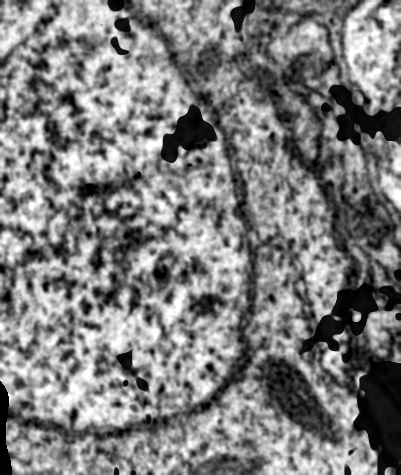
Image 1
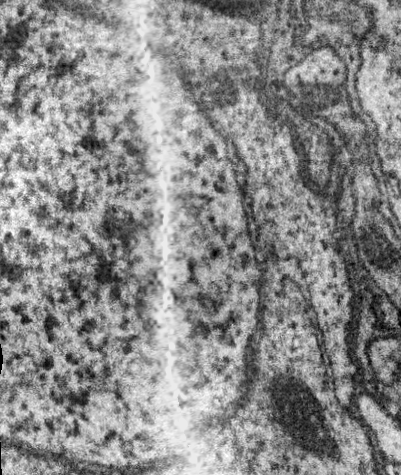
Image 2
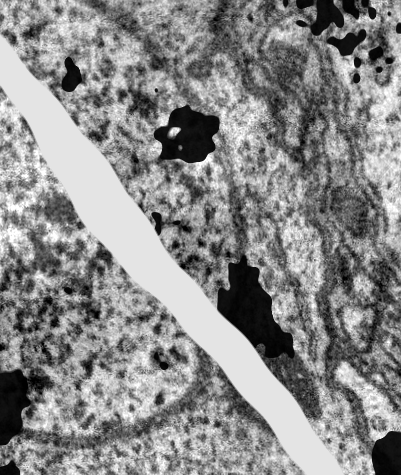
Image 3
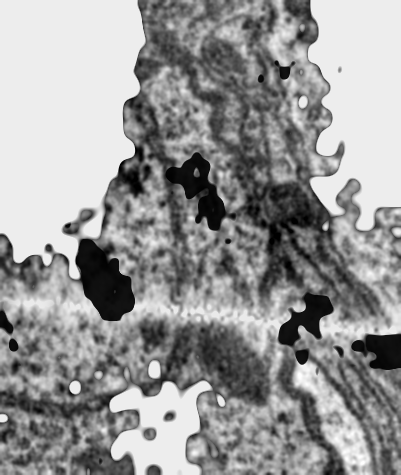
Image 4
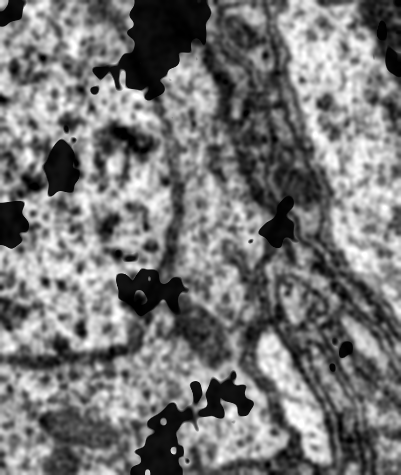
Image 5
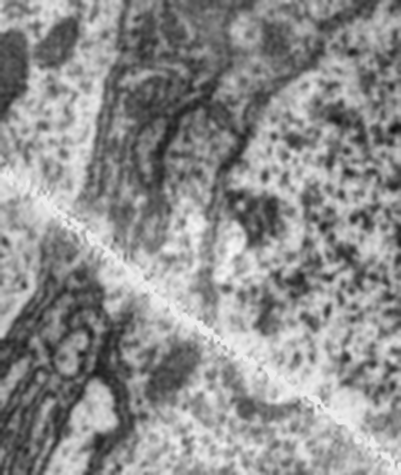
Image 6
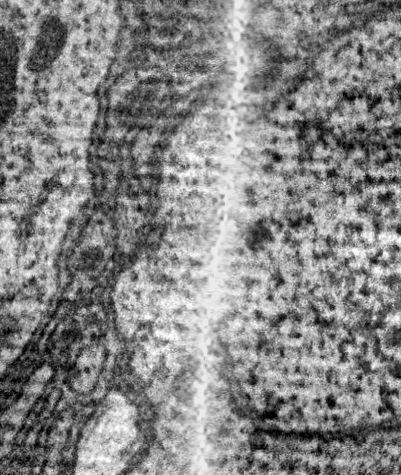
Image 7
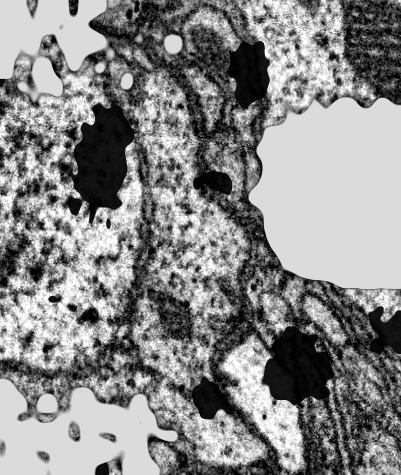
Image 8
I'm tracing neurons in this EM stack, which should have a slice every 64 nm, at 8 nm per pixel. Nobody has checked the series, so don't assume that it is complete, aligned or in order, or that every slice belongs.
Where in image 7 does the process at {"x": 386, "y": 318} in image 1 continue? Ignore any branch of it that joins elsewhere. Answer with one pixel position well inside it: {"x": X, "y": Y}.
{"x": 89, "y": 364}

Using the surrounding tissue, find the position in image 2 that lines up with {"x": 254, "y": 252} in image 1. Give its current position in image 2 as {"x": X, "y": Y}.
{"x": 271, "y": 278}

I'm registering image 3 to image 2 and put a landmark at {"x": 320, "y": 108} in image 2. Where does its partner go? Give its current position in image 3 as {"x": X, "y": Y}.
{"x": 301, "y": 70}

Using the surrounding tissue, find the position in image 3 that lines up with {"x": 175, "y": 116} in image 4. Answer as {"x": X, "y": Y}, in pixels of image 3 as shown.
{"x": 228, "y": 118}

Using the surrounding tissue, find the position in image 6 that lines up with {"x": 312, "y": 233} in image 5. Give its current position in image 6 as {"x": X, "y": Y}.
{"x": 49, "y": 288}

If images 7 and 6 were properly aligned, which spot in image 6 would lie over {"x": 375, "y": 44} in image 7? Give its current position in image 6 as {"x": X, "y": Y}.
{"x": 393, "y": 31}

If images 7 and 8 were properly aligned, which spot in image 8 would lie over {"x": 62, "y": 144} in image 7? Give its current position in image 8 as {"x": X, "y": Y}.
{"x": 300, "y": 91}

